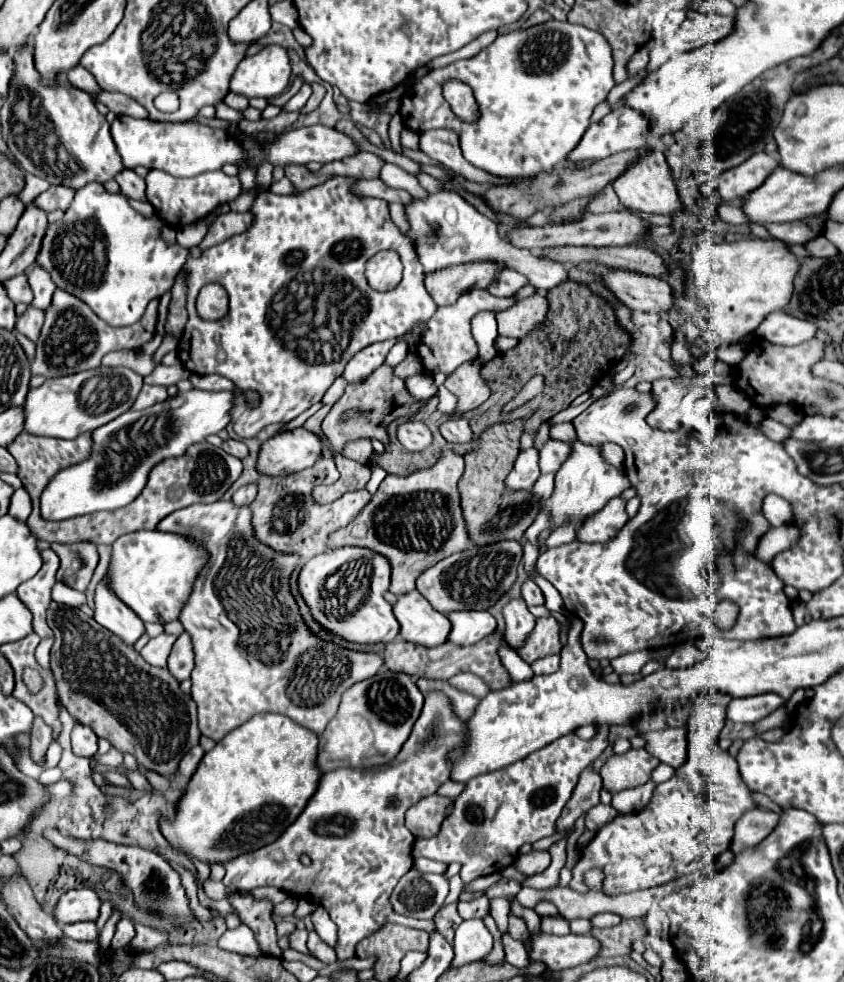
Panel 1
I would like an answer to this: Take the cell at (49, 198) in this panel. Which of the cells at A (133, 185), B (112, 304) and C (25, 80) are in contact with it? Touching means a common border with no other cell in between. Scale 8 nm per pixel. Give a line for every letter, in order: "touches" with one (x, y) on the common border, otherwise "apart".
A: apart
B: touches (72, 200)
C: touches (64, 186)

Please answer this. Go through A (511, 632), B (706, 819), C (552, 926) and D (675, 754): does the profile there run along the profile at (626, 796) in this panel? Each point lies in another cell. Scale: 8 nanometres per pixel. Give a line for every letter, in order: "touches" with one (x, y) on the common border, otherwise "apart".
A: apart
B: touches (644, 807)
C: apart
D: apart

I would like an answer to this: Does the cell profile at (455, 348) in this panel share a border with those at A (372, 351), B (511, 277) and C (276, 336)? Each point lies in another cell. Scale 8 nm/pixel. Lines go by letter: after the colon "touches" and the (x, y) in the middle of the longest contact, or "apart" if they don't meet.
A: apart
B: touches (499, 296)
C: touches (432, 315)

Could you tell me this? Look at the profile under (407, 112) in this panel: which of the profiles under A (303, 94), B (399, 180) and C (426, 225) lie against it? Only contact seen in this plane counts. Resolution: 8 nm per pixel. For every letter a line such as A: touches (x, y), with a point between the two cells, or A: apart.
A: apart
B: apart
C: apart

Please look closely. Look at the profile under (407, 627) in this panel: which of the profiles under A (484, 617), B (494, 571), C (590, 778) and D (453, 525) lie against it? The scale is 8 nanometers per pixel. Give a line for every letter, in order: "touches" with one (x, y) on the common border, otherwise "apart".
A: touches (450, 627)
B: touches (430, 602)
C: apart
D: touches (404, 593)

